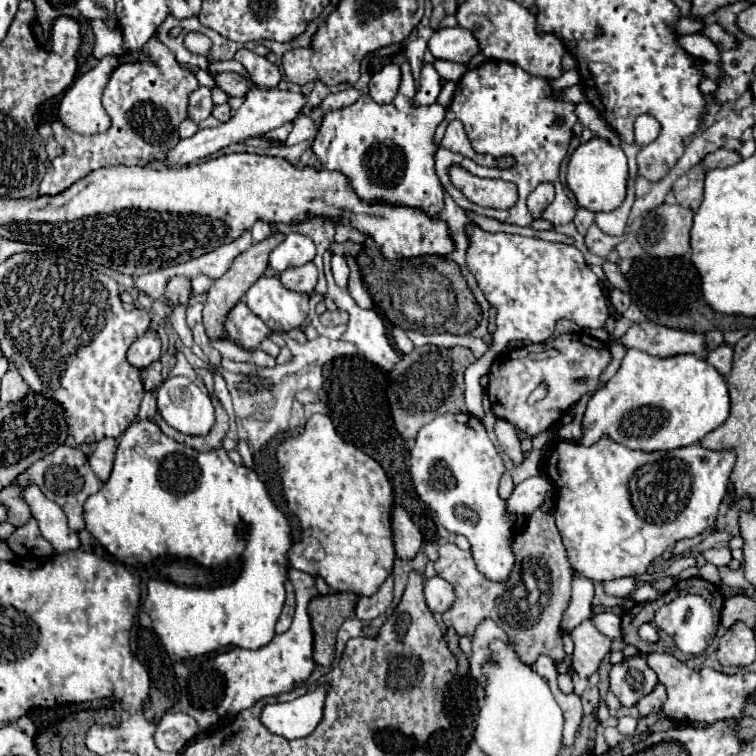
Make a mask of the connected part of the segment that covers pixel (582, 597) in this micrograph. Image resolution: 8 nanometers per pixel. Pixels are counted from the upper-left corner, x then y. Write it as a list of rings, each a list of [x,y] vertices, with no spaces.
[[[576,576],[572,582],[572,602],[562,616],[562,630],[564,632],[570,634],[582,620],[592,616],[592,596],[594,596],[592,582]]]

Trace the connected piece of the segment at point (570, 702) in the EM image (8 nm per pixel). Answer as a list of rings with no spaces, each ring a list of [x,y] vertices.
[[[550,682],[552,694],[556,696],[562,712],[564,712],[564,746],[572,746],[574,744],[574,736],[578,730],[578,724],[582,720],[582,706],[580,706],[580,698],[578,696],[566,696],[558,690],[556,682]]]

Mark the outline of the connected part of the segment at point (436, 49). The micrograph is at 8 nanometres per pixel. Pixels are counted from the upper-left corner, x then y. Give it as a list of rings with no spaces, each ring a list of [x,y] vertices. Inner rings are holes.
[[[442,28],[434,32],[434,36],[428,42],[428,50],[434,58],[456,62],[456,64],[468,64],[474,54],[478,54],[478,44],[472,32],[464,28]]]

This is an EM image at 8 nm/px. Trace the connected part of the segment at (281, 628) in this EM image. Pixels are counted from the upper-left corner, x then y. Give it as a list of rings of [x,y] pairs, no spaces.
[[[288,582],[286,584],[286,604],[284,604],[284,610],[278,618],[278,624],[276,624],[276,634],[284,634],[290,624],[292,624],[292,616],[294,616],[294,606],[296,606],[296,600],[294,600],[294,586]]]

